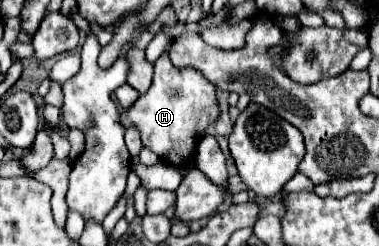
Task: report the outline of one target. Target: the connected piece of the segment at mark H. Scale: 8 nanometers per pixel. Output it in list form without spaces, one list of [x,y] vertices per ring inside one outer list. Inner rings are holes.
[[[166,49],[154,63],[152,87],[140,95],[130,109],[122,111],[122,123],[124,127],[136,125],[142,133],[142,145],[150,147],[158,157],[170,163],[188,163],[194,161],[194,149],[200,137],[218,115],[214,93],[216,87],[204,79],[202,73],[196,73],[196,69],[176,69],[172,61],[168,61]]]

